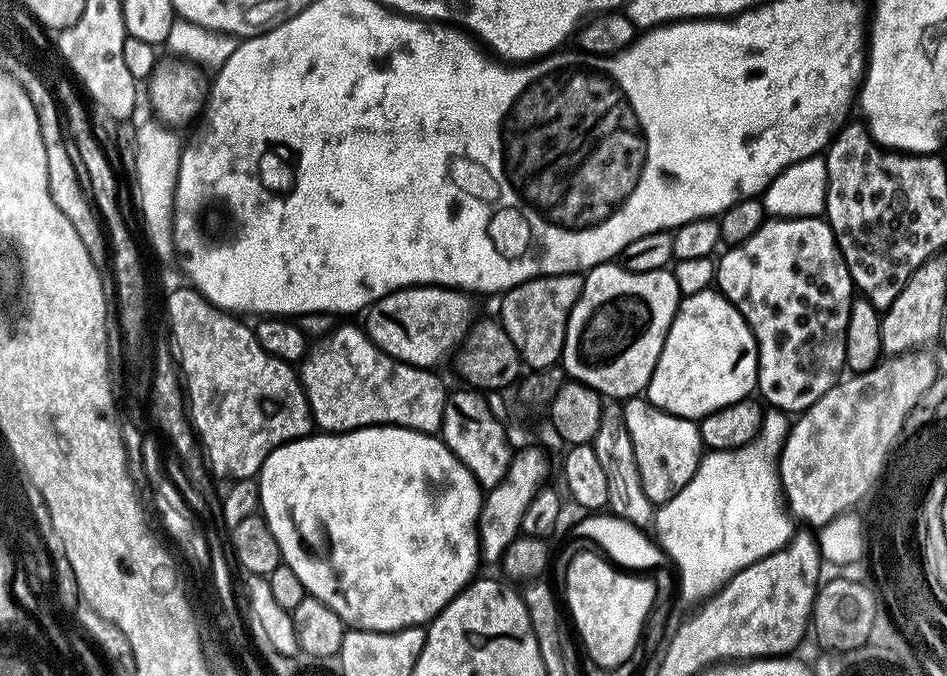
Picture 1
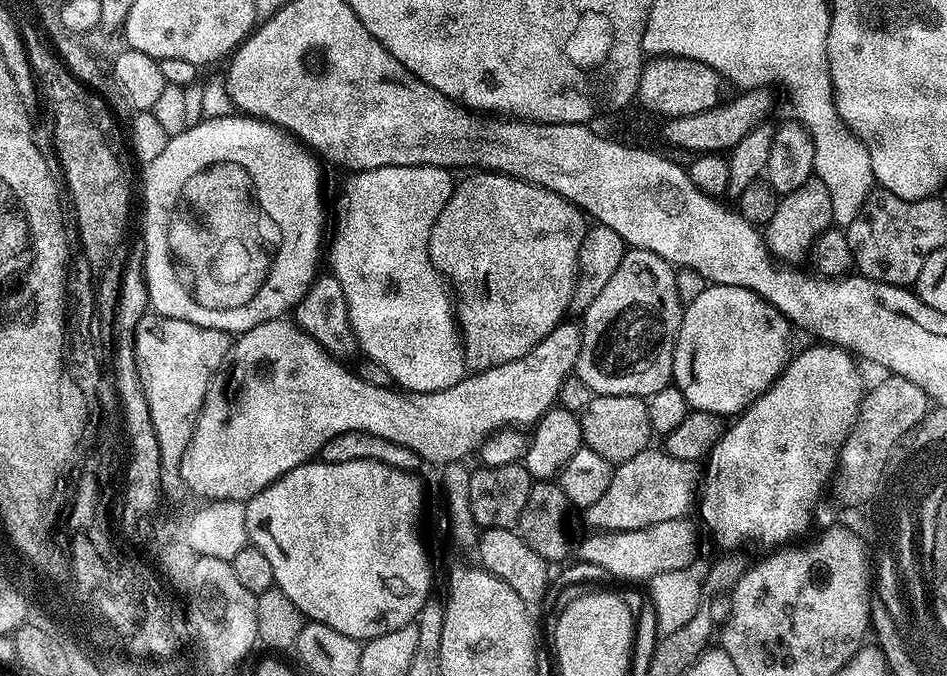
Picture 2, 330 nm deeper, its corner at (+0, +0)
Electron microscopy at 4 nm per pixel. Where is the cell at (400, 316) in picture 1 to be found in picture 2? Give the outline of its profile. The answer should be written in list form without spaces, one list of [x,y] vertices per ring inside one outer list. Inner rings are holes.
[[[483,170],[473,171],[465,176],[468,177],[461,184],[459,181],[453,187],[451,198],[444,201],[434,226],[428,231],[428,253],[432,259],[432,265],[440,271],[440,275],[444,277],[454,293],[454,320],[458,325],[459,339],[462,341],[465,365],[469,369],[479,370],[514,362],[514,358],[522,358],[534,346],[538,346],[538,342],[542,342],[542,338],[546,338],[550,330],[554,330],[565,319],[564,310],[566,312],[569,309],[572,301],[572,287],[576,283],[576,262],[586,231],[586,223],[584,224],[586,216],[576,205],[563,200],[558,194],[537,184],[515,180],[513,176],[503,176],[500,172]]]

